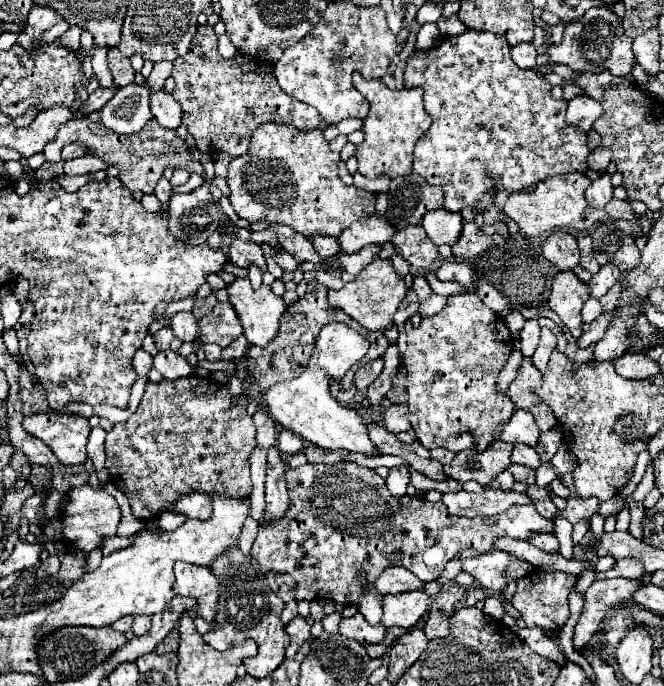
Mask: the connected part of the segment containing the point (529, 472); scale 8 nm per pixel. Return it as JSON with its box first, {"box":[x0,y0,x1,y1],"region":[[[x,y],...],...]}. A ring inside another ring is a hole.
{"box":[508,463,536,485],"region":[[[512,463],[512,465],[508,467],[508,471],[510,471],[510,473],[514,475],[514,479],[520,481],[520,483],[530,485],[530,483],[536,481],[536,477],[534,477],[534,469],[530,469],[530,467],[524,467],[524,465],[516,465],[516,463]]]}

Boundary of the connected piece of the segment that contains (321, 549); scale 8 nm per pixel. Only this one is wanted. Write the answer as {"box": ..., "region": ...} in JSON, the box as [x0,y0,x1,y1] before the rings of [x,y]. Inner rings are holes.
{"box":[250,463,554,625],"region":[[[308,463],[304,467],[290,467],[286,471],[288,481],[288,493],[290,493],[290,507],[286,515],[276,521],[274,525],[268,525],[258,531],[258,537],[252,545],[250,555],[258,561],[262,573],[276,571],[276,573],[288,573],[296,579],[296,599],[330,599],[332,603],[342,605],[354,605],[370,625],[382,623],[382,595],[376,593],[374,581],[380,577],[380,573],[386,567],[402,565],[408,567],[418,579],[422,581],[434,581],[444,571],[444,565],[464,549],[474,549],[478,553],[486,553],[494,547],[494,541],[498,537],[514,537],[514,539],[526,539],[530,533],[554,533],[552,519],[546,519],[538,515],[534,509],[534,503],[530,505],[514,505],[506,513],[494,515],[494,517],[456,517],[446,511],[446,505],[442,501],[430,503],[422,497],[394,497],[386,489],[386,481],[368,467],[360,467],[356,463],[334,463],[334,465],[314,465]],[[364,569],[368,585],[366,589],[356,581],[356,571]]]}

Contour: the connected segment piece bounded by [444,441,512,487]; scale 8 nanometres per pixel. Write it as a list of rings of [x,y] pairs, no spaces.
[[[494,441],[482,453],[458,453],[454,461],[444,467],[446,475],[458,481],[478,481],[482,487],[488,487],[490,481],[510,465],[512,445],[504,441]]]

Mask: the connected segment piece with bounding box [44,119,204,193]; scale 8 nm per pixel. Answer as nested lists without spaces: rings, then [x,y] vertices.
[[[72,119],[72,121],[64,123],[60,127],[56,139],[44,147],[46,159],[48,161],[58,161],[60,151],[66,143],[80,143],[86,149],[86,153],[100,157],[108,165],[116,165],[120,169],[122,183],[130,191],[140,189],[142,193],[152,193],[158,179],[162,177],[164,167],[182,167],[182,169],[188,169],[190,173],[194,173],[194,171],[204,173],[202,165],[192,159],[192,149],[184,143],[184,139],[180,139],[178,133],[172,131],[172,129],[162,129],[154,119],[150,119],[140,133],[128,135],[128,137],[116,135],[116,133],[108,131],[102,123],[92,123],[90,119],[82,119],[82,121]]]

